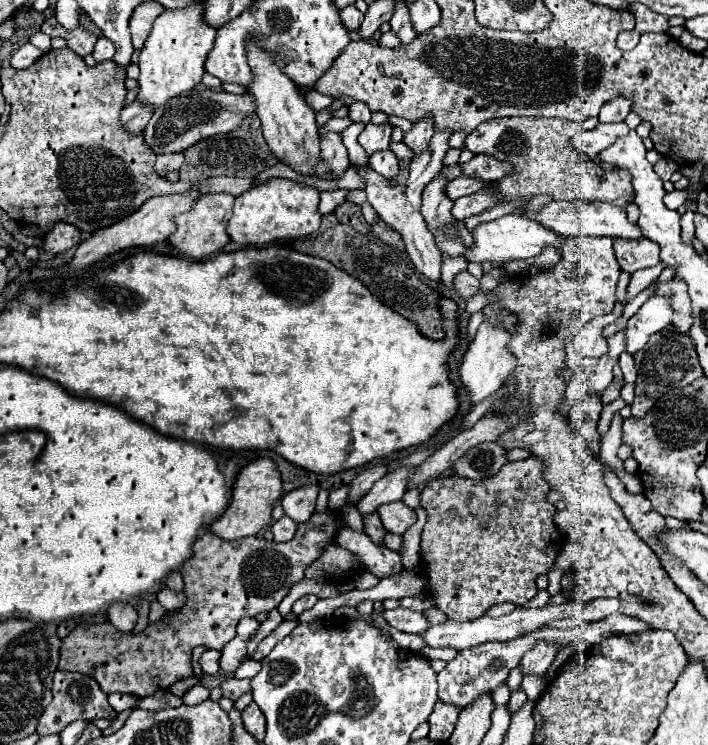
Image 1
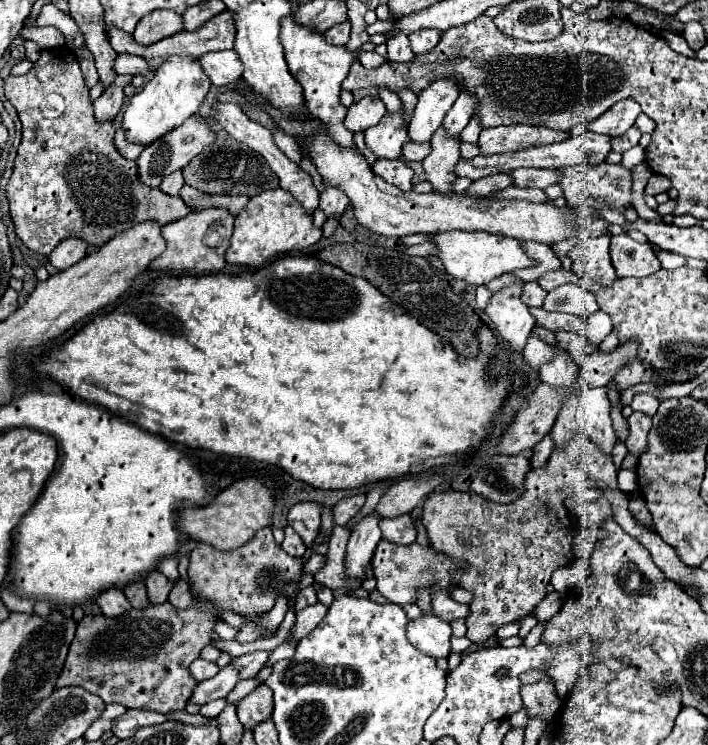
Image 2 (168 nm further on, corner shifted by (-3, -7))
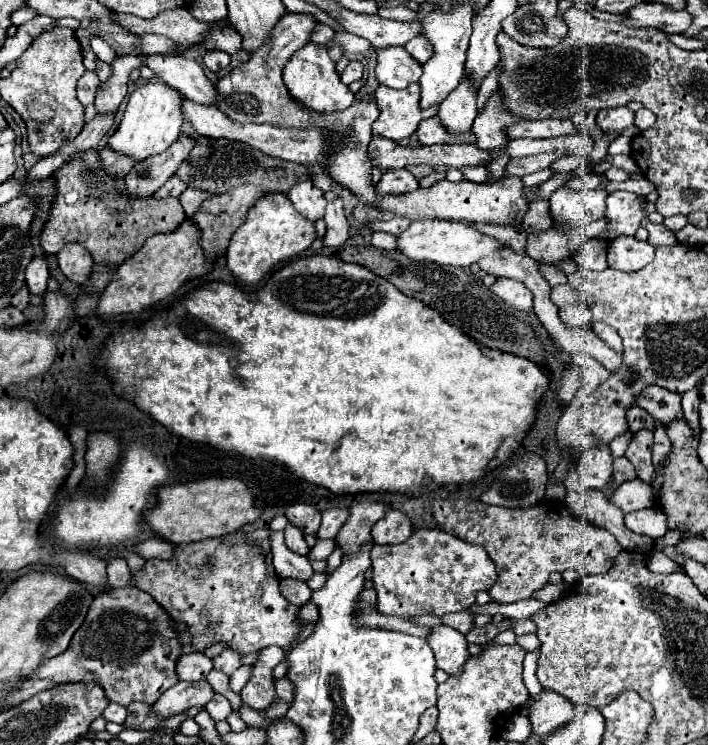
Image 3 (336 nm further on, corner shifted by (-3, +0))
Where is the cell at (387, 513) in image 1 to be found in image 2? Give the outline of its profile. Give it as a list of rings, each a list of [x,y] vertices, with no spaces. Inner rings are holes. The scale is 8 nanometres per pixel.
[[[409,515],[381,519],[379,527],[381,527],[381,537],[391,543],[397,543],[397,545],[411,545],[417,537],[413,519]]]

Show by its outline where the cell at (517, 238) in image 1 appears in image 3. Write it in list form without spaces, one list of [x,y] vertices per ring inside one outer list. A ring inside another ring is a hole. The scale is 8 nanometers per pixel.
[[[419,220],[419,222],[413,222],[403,234],[399,234],[397,248],[411,260],[429,260],[437,264],[469,268],[477,264],[481,258],[495,256],[495,252],[499,252],[499,248],[505,248],[505,246],[493,236],[487,236],[479,232],[475,226],[467,226],[463,222]]]

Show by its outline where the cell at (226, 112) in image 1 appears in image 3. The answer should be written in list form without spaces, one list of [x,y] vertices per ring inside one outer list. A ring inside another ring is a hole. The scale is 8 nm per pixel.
[[[181,134],[167,152],[157,156],[149,156],[143,162],[135,162],[131,172],[125,176],[127,194],[131,196],[151,196],[155,194],[169,176],[175,174],[179,164],[189,156],[191,148],[195,146],[195,138],[189,134]]]

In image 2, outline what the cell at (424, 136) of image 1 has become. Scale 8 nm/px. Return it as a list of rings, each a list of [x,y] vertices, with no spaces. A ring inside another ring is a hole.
[[[441,77],[427,85],[419,93],[419,101],[415,105],[411,123],[409,123],[409,137],[411,141],[425,143],[431,139],[435,129],[441,127],[443,117],[451,109],[459,95],[457,79],[453,77]]]

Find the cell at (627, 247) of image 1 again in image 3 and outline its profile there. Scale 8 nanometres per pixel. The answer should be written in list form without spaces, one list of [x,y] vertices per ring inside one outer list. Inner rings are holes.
[[[619,236],[619,240],[611,240],[607,262],[609,268],[621,272],[637,272],[645,268],[655,256],[655,248],[647,242],[641,242],[633,236]]]

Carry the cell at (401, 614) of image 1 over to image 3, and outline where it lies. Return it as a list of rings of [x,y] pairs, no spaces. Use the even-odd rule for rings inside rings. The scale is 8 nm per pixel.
[[[433,626],[431,636],[427,636],[427,644],[435,652],[437,668],[449,672],[451,676],[461,672],[461,666],[469,656],[467,640],[461,632],[451,626]]]

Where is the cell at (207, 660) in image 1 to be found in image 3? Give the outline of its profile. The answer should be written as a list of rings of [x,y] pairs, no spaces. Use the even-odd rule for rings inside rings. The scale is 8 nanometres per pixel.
[[[193,652],[185,654],[177,660],[177,676],[179,680],[205,680],[207,674],[211,672],[213,662],[207,658],[203,652]]]

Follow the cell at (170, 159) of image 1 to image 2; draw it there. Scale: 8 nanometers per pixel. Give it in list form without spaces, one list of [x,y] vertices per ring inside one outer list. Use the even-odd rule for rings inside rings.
[[[175,171],[175,173],[167,175],[167,179],[163,179],[163,183],[161,183],[159,189],[163,193],[167,193],[167,195],[179,195],[179,191],[181,191],[183,185],[185,185],[185,181],[183,181],[181,171]]]

